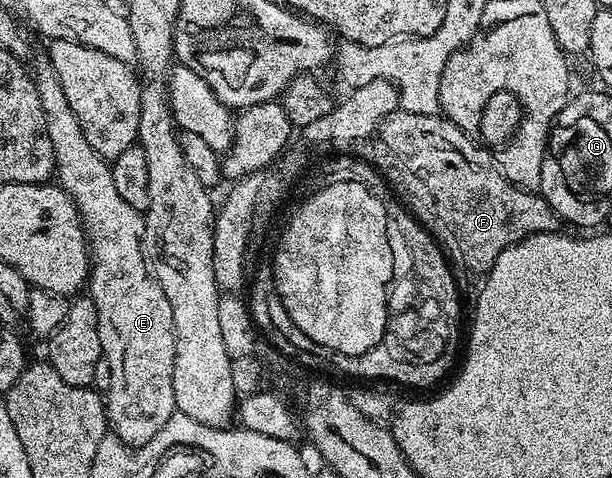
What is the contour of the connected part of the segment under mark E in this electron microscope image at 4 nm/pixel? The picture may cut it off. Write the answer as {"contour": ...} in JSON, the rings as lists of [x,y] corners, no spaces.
{"contour":[[[41,55],[31,65],[33,82],[39,91],[39,99],[43,102],[43,115],[47,119],[47,135],[51,135],[51,147],[55,151],[56,180],[65,194],[77,205],[85,226],[91,268],[87,282],[87,296],[95,303],[95,311],[99,311],[99,343],[104,364],[109,364],[109,397],[107,393],[108,422],[115,436],[130,447],[137,448],[147,444],[162,429],[167,419],[177,408],[175,403],[175,387],[173,372],[175,371],[175,319],[171,319],[171,303],[167,303],[167,295],[163,295],[163,287],[159,287],[157,278],[153,276],[147,264],[143,238],[145,235],[145,218],[135,211],[121,198],[115,187],[115,179],[111,179],[110,162],[104,161],[87,143],[87,135],[83,135],[83,127],[79,127],[79,119],[75,119],[75,111],[71,111],[71,103],[67,103],[67,95],[63,95],[63,87],[59,84],[59,75],[55,75],[55,67],[48,56]]]}

